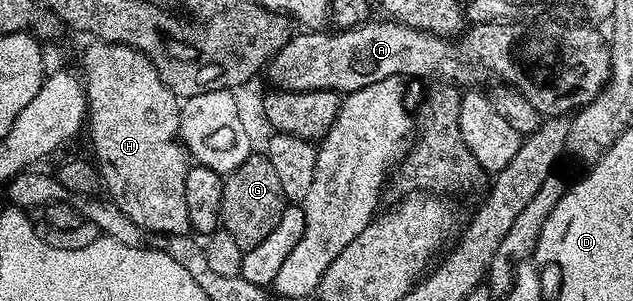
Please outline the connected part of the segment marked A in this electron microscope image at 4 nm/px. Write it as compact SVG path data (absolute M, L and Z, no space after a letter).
M543 18L540 22L519 22L520 20L480 22L472 25L470 27L471 31L468 29L466 33L458 39L460 42L454 46L454 41L441 38L438 34L430 34L424 30L418 30L412 26L406 26L404 22L397 22L394 20L382 21L383 22L372 20L370 22L363 22L360 26L339 28L334 31L336 34L319 34L323 32L292 33L289 41L277 51L274 58L272 58L265 67L265 74L268 74L268 76L271 77L272 83L270 85L280 90L296 90L297 92L305 92L306 90L334 90L336 94L346 96L353 92L357 92L361 88L369 88L369 84L377 84L377 80L389 80L390 78L404 78L407 80L410 80L410 78L435 78L431 80L450 80L455 84L463 84L463 81L467 78L466 70L468 66L471 70L496 70L497 73L503 74L502 81L514 86L521 96L525 96L525 100L529 100L529 104L533 104L533 108L537 108L539 115L567 116L584 106L588 106L589 103L591 103L598 94L603 91L603 85L611 79L611 47L608 39L604 37L604 35L602 38L602 36L591 26L578 26L575 22L558 22L555 18Z

